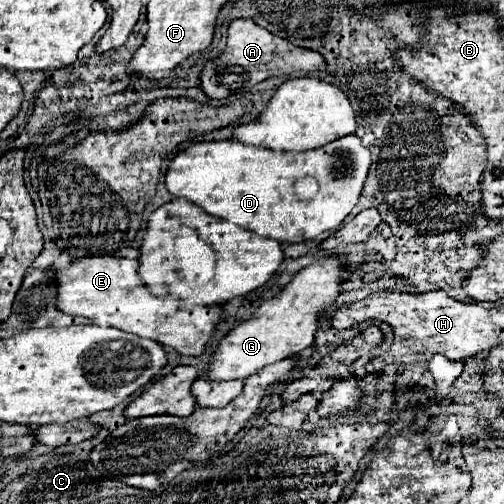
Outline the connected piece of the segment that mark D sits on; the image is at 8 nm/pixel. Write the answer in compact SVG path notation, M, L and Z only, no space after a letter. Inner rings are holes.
M348 135L340 141L332 141L332 145L324 145L324 149L312 149L308 153L282 153L256 149L240 145L234 139L228 139L212 143L194 143L186 151L178 153L170 161L170 167L164 175L164 183L174 197L186 197L188 201L206 209L210 215L236 223L242 229L248 229L260 237L276 239L280 243L300 243L304 239L314 239L324 231L334 231L342 225L346 215L358 203L368 169L370 153L356 135ZM304 177L312 177L318 185L316 193L310 199L302 199L294 191L296 181Z

